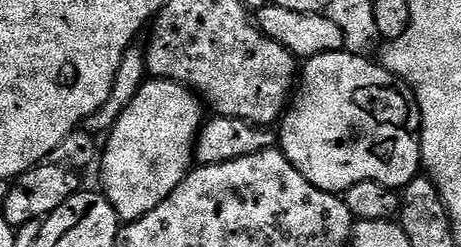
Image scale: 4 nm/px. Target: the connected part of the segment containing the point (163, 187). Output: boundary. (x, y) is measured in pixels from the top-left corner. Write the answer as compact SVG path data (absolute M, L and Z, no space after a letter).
M168 78L145 81L134 98L126 104L117 122L106 134L108 143L103 143L102 157L98 162L100 178L104 181L102 192L110 200L121 223L136 222L146 216L146 212L158 208L158 204L162 204L162 200L166 200L166 196L170 196L170 192L174 192L174 188L178 188L178 184L182 184L182 180L193 169L196 137L200 135L200 127L206 121L203 109L205 107L201 99L187 86Z

